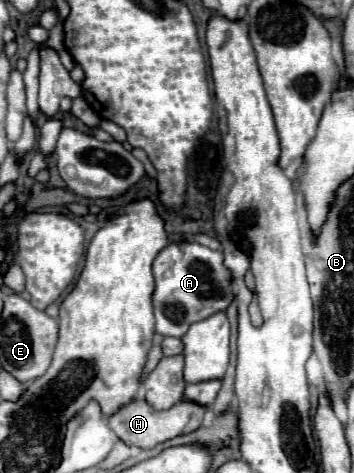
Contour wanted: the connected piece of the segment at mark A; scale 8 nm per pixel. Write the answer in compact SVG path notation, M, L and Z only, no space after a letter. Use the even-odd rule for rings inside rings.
M170 242L154 260L156 290L152 296L156 332L160 336L182 338L190 324L200 322L216 312L222 312L232 302L234 294L230 288L230 272L224 268L222 252L210 250L198 242Z

